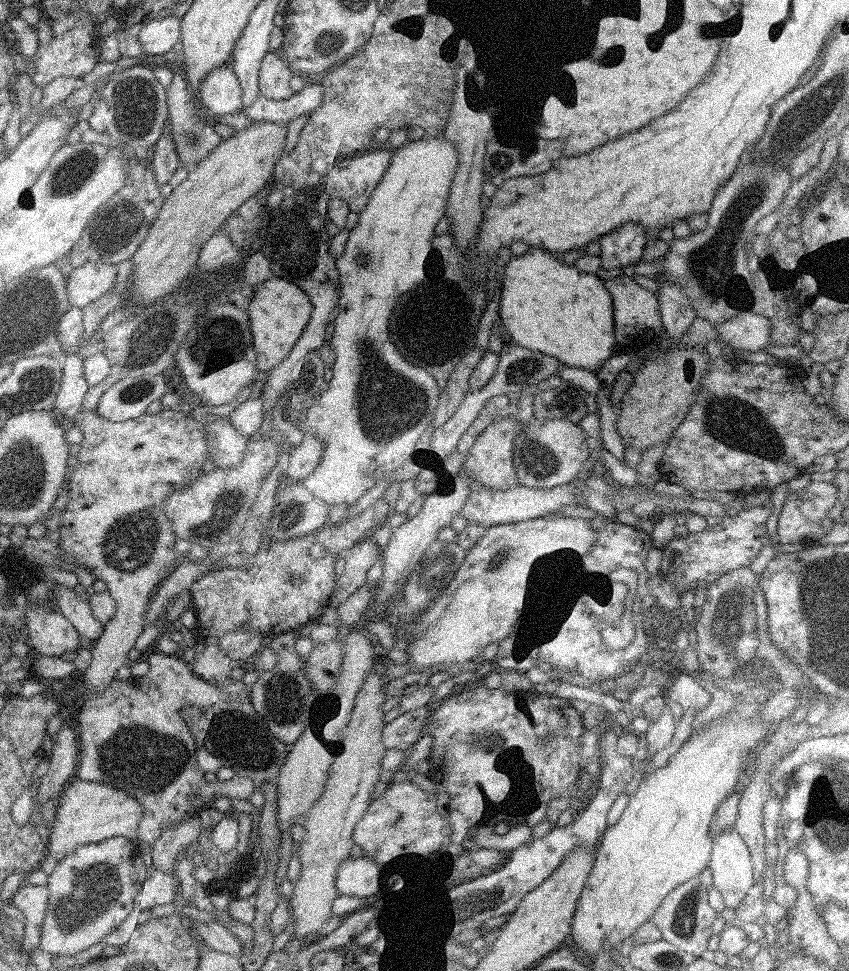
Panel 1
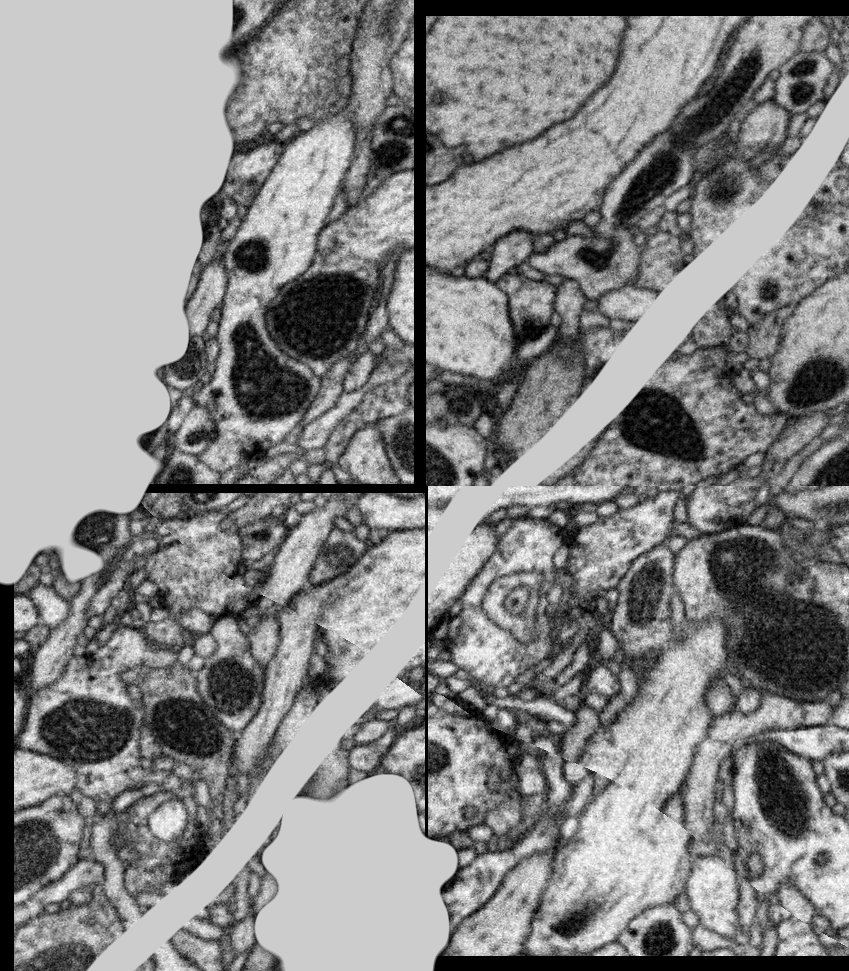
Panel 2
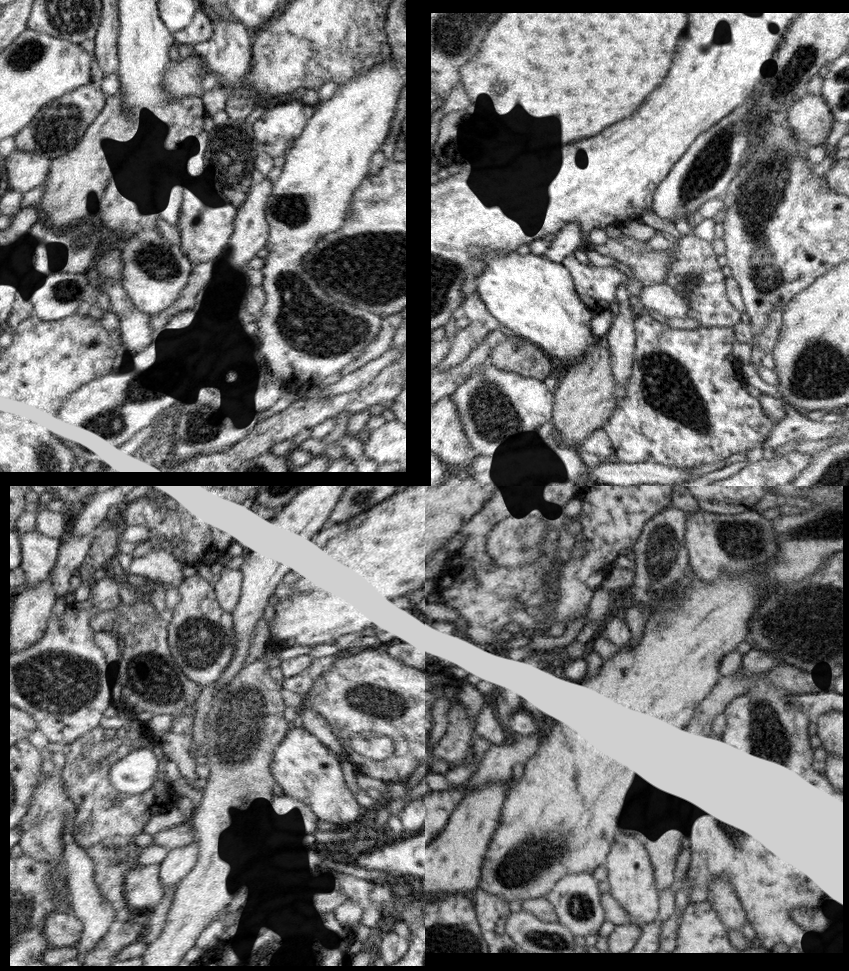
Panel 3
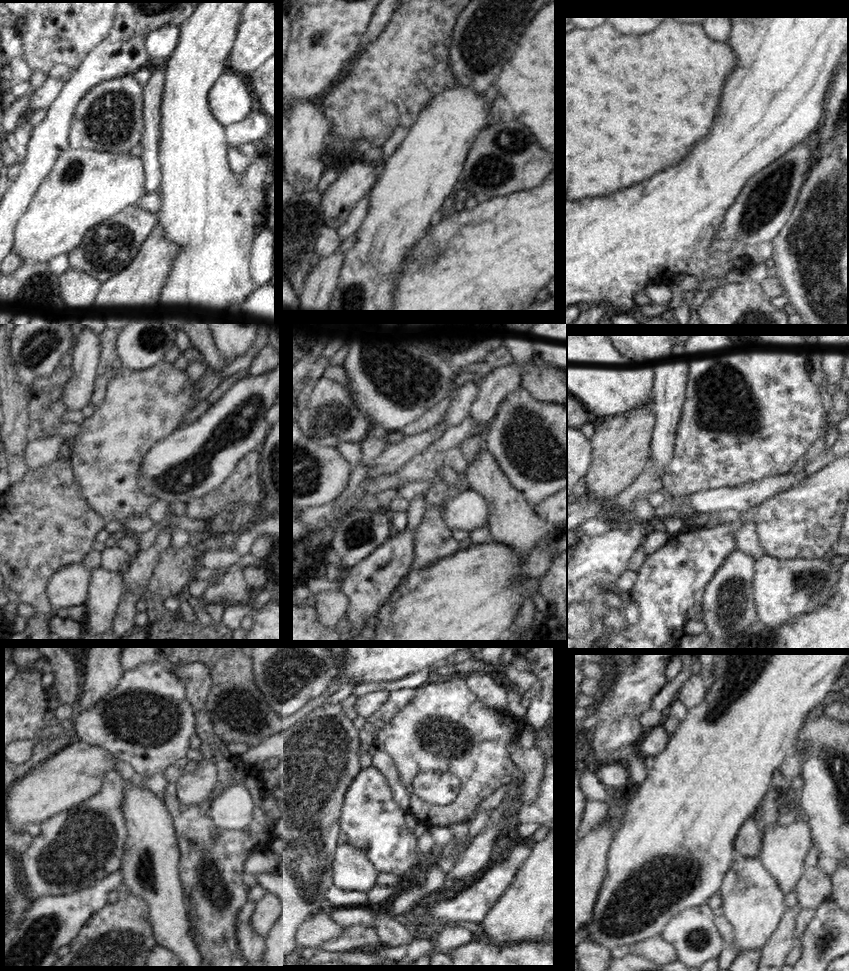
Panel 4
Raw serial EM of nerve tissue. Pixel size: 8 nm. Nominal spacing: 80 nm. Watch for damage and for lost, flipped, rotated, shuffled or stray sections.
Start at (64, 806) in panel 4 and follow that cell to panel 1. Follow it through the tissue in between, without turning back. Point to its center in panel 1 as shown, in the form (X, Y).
(88, 813)

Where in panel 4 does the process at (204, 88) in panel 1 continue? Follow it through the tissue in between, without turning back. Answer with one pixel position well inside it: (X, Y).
(231, 100)

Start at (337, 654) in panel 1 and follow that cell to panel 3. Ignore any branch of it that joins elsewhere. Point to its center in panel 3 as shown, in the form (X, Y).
(229, 587)

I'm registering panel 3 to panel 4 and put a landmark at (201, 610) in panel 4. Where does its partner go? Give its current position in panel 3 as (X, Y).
(131, 581)

